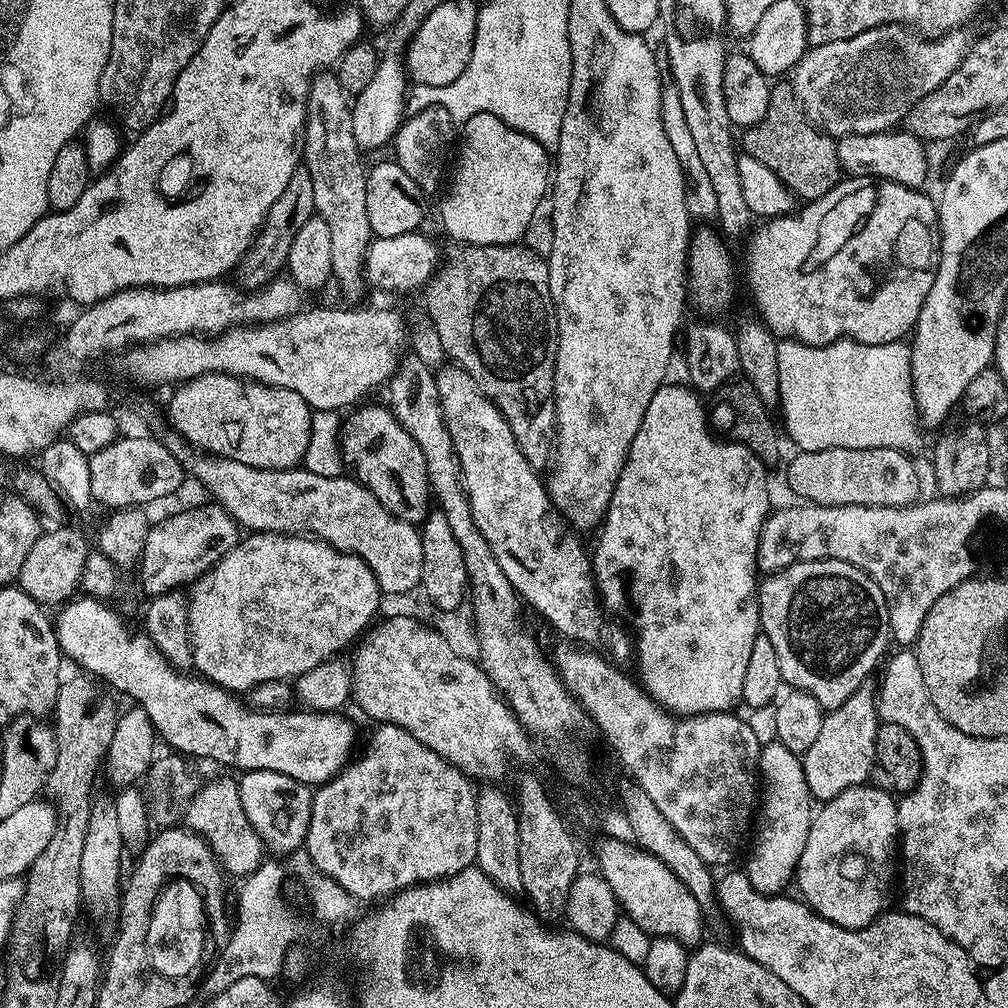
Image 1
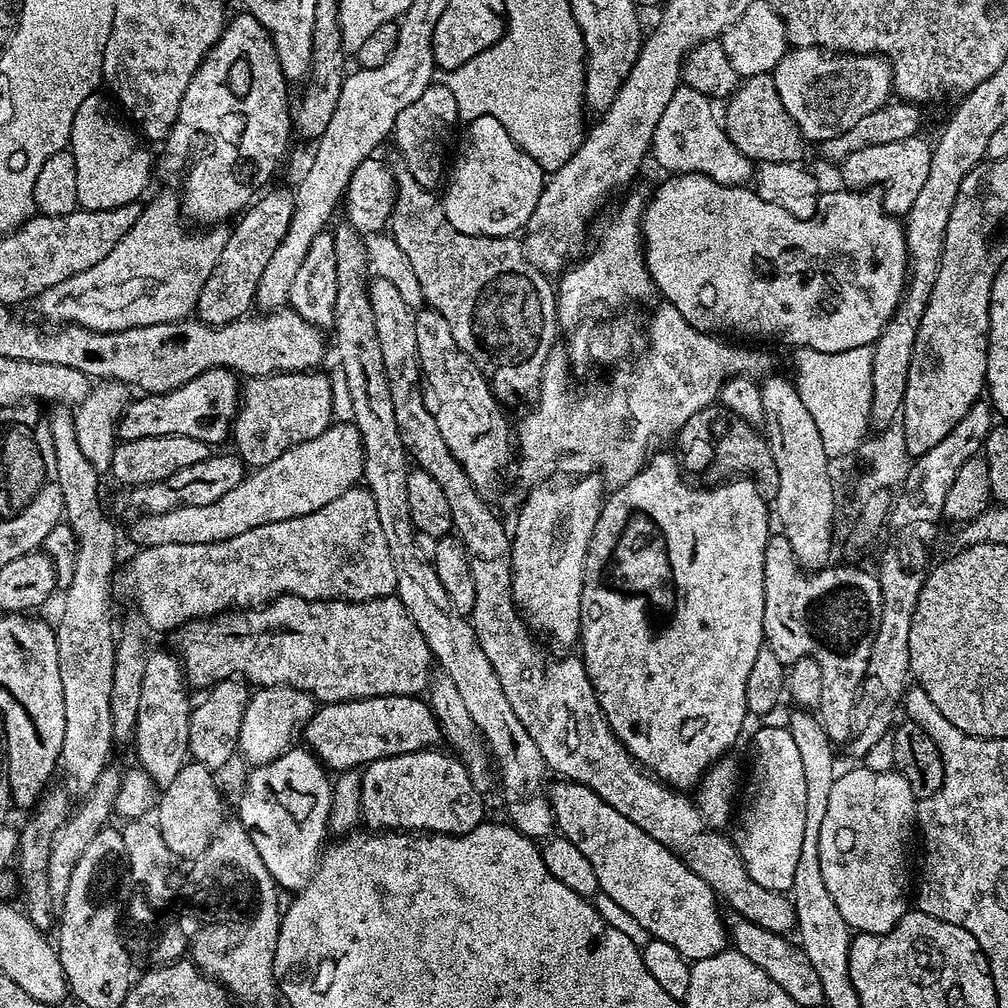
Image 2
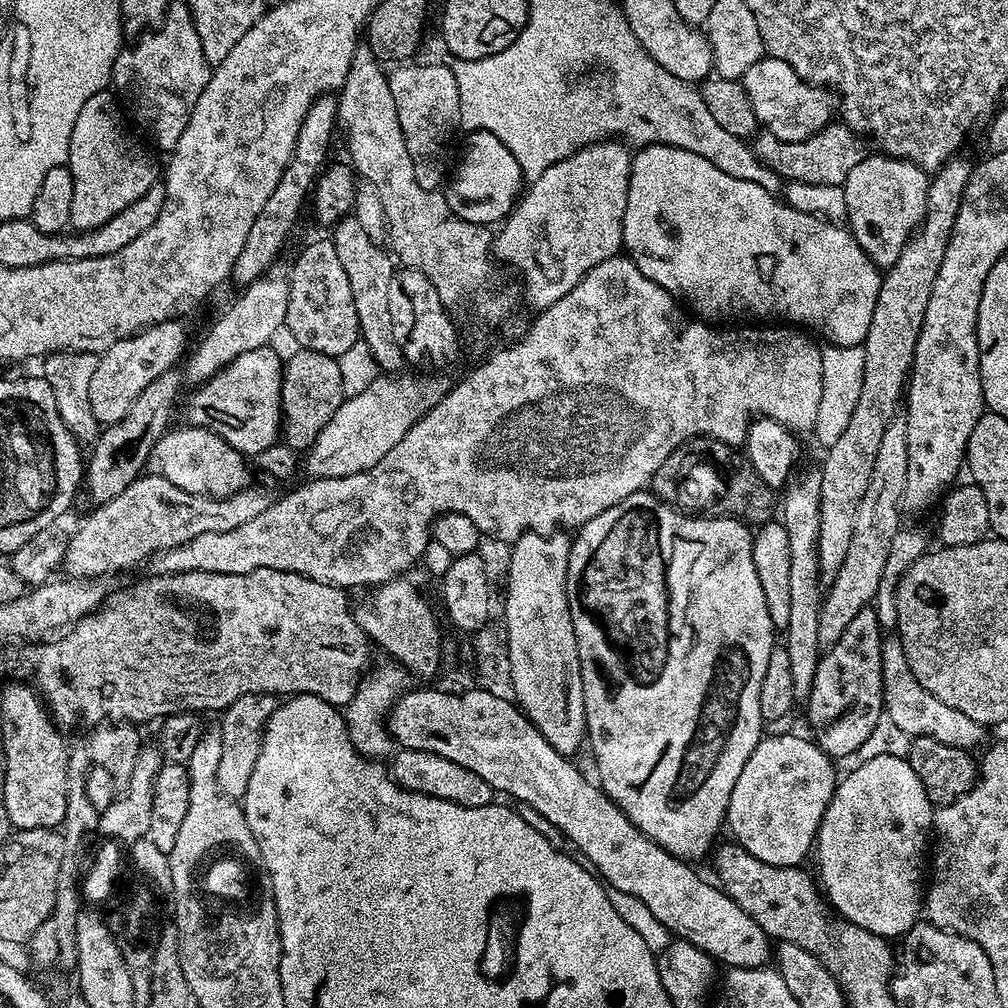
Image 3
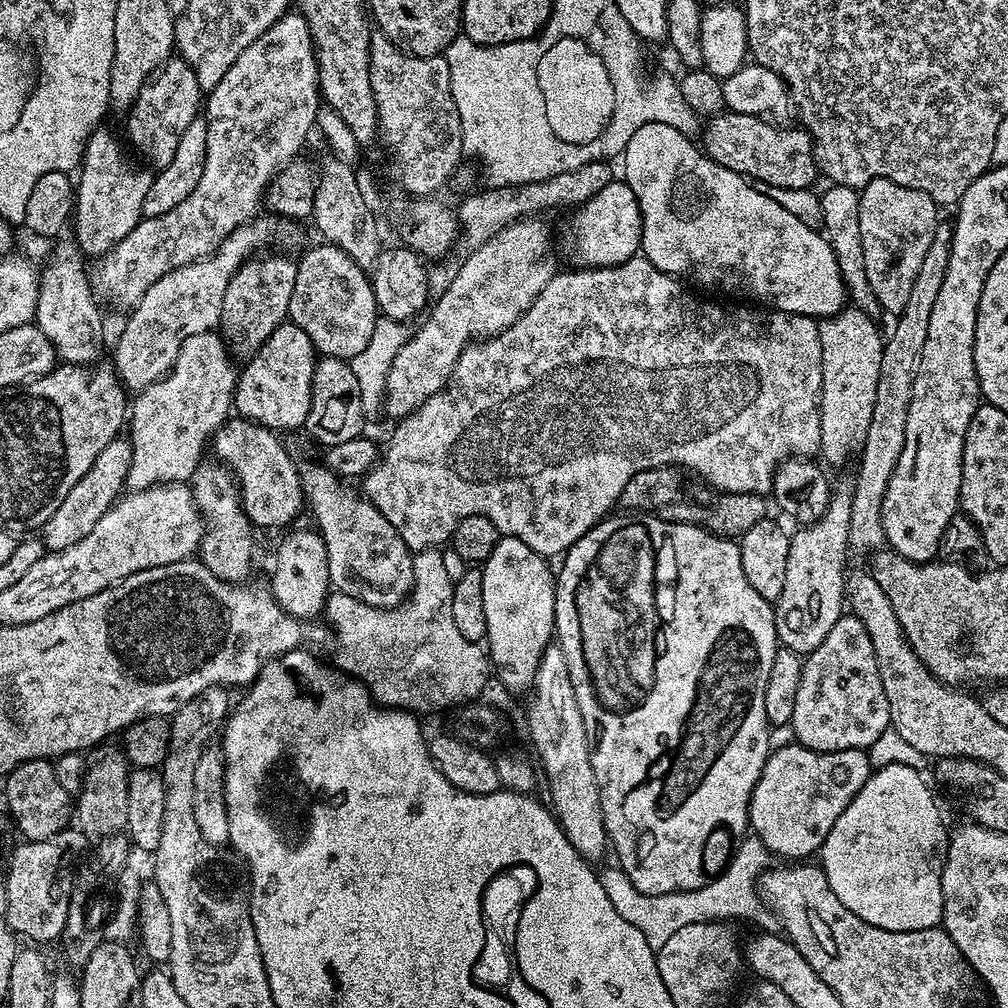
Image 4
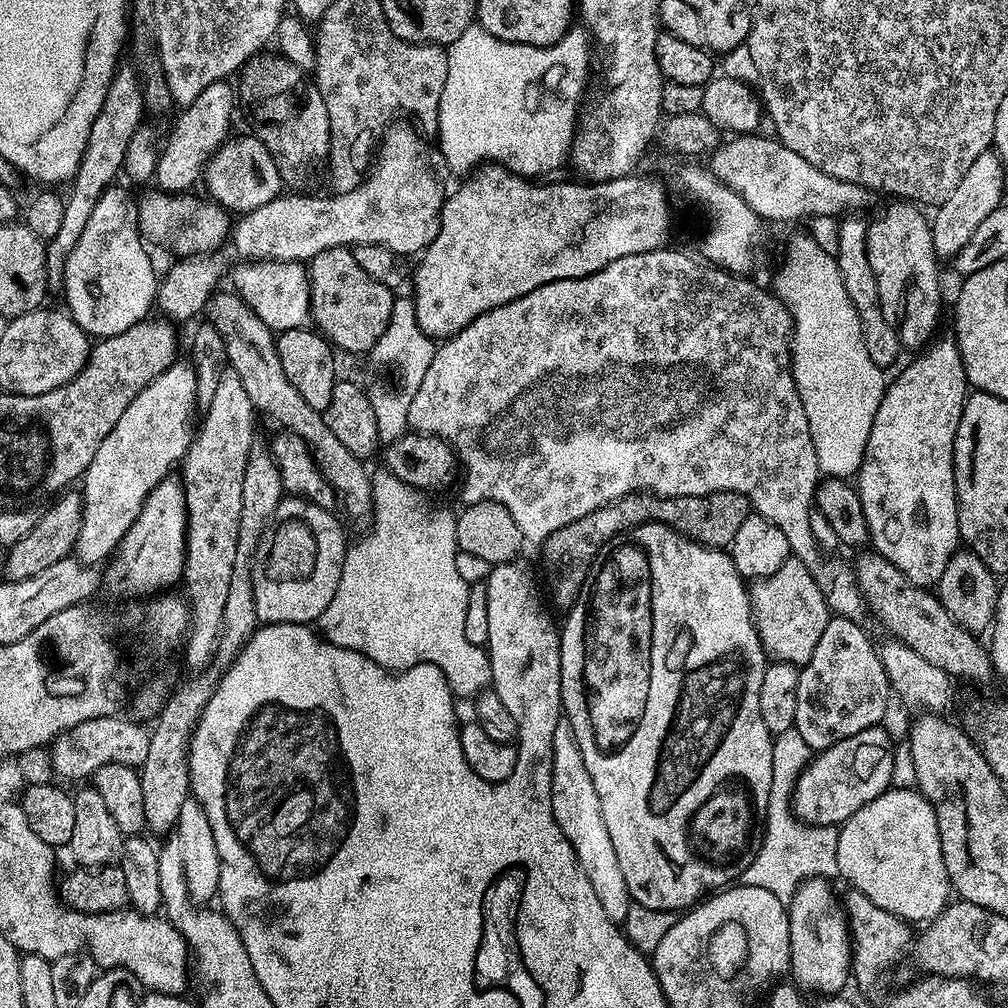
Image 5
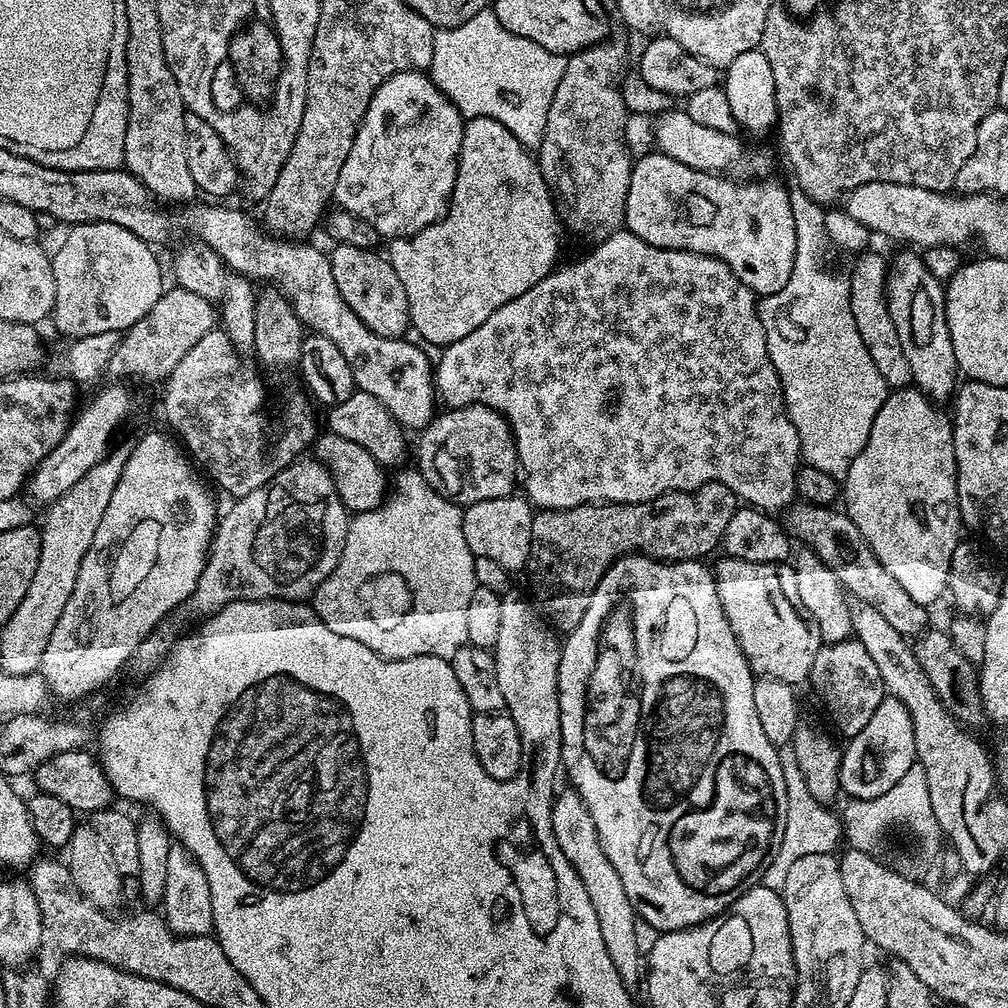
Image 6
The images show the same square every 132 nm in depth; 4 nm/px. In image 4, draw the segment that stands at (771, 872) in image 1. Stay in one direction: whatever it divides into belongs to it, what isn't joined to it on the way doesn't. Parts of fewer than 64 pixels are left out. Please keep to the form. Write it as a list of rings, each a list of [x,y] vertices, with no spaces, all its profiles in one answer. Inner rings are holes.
[[[788,744],[785,748],[769,751],[768,760],[764,763],[762,774],[752,791],[748,803],[748,822],[751,831],[763,842],[773,857],[789,856],[792,862],[800,862],[811,854],[819,853],[824,844],[826,834],[830,834],[830,826],[850,806],[854,794],[862,790],[862,786],[872,775],[874,765],[868,761],[865,749],[838,750],[837,752],[815,752],[803,748],[800,744]]]

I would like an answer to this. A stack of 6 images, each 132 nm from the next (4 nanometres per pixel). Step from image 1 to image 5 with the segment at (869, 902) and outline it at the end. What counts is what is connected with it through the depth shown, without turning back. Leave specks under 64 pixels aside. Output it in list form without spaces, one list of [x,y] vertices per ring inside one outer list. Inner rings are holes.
[[[889,787],[888,791],[874,798],[874,802],[862,806],[845,824],[839,825],[838,870],[843,879],[848,879],[849,889],[866,894],[874,906],[882,906],[882,910],[913,925],[931,922],[950,903],[950,885],[946,862],[942,858],[938,818],[928,799],[911,788]]]

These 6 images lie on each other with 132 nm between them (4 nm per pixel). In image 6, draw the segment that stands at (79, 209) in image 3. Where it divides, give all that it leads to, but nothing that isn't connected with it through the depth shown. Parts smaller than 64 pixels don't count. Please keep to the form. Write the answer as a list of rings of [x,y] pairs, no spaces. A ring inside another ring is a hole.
[[[94,222],[93,224],[74,224],[67,229],[68,237],[60,244],[60,249],[55,253],[51,253],[52,269],[54,270],[54,282],[56,283],[56,297],[54,298],[54,306],[52,307],[51,323],[56,323],[56,328],[62,335],[68,336],[72,340],[80,340],[84,336],[90,334],[102,334],[103,332],[123,333],[130,326],[134,326],[134,322],[138,322],[138,318],[142,318],[150,310],[150,306],[154,306],[154,302],[158,302],[161,292],[165,291],[164,276],[160,273],[160,264],[156,261],[153,245],[146,243],[142,238],[138,238],[138,234],[130,234],[130,230],[126,230],[126,226],[114,226],[114,222]]]

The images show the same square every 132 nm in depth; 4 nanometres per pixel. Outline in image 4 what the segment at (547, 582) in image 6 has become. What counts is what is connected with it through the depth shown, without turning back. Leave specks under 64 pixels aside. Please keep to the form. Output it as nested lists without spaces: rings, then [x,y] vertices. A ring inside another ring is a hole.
[[[675,466],[642,470],[638,474],[634,474],[634,478],[630,478],[630,482],[626,482],[618,501],[619,507],[624,510],[635,510],[640,514],[657,516],[675,524],[693,524],[706,529],[707,532],[714,533],[715,536],[729,538],[744,536],[746,530],[750,530],[750,526],[754,526],[769,515],[768,508],[764,505],[766,502],[764,496],[759,496],[753,492],[717,492],[715,488],[701,486],[699,483],[696,483],[697,485],[691,484],[690,481],[684,480],[684,476],[685,473]]]

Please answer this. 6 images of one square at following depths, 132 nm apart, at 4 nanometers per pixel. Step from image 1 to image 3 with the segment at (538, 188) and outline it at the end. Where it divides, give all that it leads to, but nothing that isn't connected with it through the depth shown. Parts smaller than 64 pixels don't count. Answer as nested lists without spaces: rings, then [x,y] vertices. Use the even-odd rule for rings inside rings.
[[[468,132],[468,145],[464,148],[464,157],[454,168],[454,175],[446,188],[448,205],[458,218],[466,222],[496,226],[508,219],[512,209],[516,207],[522,192],[522,177],[518,162],[514,162],[514,154],[494,138],[489,132]]]

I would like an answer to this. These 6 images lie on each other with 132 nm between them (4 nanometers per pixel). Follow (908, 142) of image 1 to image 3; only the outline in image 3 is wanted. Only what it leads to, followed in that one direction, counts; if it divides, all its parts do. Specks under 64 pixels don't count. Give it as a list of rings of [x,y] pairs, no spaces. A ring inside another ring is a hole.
[[[883,154],[865,156],[862,162],[858,162],[858,166],[854,166],[854,170],[850,170],[850,174],[846,174],[842,185],[848,211],[846,224],[858,246],[862,246],[864,253],[874,261],[877,268],[881,270],[892,268],[894,262],[898,262],[898,254],[902,254],[912,233],[924,221],[929,179],[929,173],[918,165],[911,164],[908,160],[899,160],[896,156]]]

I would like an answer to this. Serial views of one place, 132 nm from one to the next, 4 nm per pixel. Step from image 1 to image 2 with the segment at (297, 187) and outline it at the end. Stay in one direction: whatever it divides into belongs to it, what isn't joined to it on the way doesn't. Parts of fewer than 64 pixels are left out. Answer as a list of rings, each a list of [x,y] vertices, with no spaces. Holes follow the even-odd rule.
[[[275,188],[265,191],[239,217],[236,229],[231,229],[220,255],[220,263],[216,265],[196,299],[194,312],[203,324],[232,324],[235,320],[245,319],[251,313],[248,311],[254,308],[260,283],[266,274],[266,264],[270,262],[270,258],[274,258],[274,250],[282,246],[295,210],[295,195],[284,188]]]

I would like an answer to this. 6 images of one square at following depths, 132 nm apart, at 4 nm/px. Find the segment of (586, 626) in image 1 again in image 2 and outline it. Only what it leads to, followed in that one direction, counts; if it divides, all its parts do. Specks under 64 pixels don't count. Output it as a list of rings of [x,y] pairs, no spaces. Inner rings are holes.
[[[425,307],[416,312],[416,333],[420,370],[427,391],[435,401],[438,430],[442,430],[446,446],[450,446],[450,454],[454,454],[456,461],[466,470],[470,482],[481,494],[498,491],[500,475],[514,460],[514,428],[511,423],[508,425],[492,393],[494,388],[489,377],[460,349],[454,340],[450,322],[435,308]]]

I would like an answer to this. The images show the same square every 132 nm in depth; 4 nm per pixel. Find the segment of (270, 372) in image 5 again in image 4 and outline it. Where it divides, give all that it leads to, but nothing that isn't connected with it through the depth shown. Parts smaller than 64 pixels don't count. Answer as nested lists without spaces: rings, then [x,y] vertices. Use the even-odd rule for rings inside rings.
[[[312,460],[299,461],[300,484],[304,488],[304,498],[307,507],[312,507],[312,516],[316,519],[315,527],[321,539],[325,542],[329,564],[329,582],[331,587],[343,596],[358,598],[375,608],[396,608],[408,599],[414,583],[412,561],[414,553],[406,546],[402,534],[386,522],[386,518],[370,503],[368,497],[347,488],[345,481],[335,472],[324,467],[323,463]]]

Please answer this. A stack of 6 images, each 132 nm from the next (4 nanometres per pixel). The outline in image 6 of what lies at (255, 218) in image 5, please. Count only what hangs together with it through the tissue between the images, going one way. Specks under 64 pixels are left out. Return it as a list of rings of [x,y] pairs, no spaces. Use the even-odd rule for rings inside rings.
[[[413,70],[386,78],[382,86],[378,86],[374,98],[370,98],[370,106],[362,118],[354,146],[350,146],[346,162],[342,162],[342,174],[338,174],[338,182],[332,191],[335,207],[362,218],[384,238],[399,238],[415,233],[420,224],[417,217],[440,183],[447,176],[449,179],[459,159],[465,123],[465,117],[446,98],[446,94],[438,90],[431,75]]]

